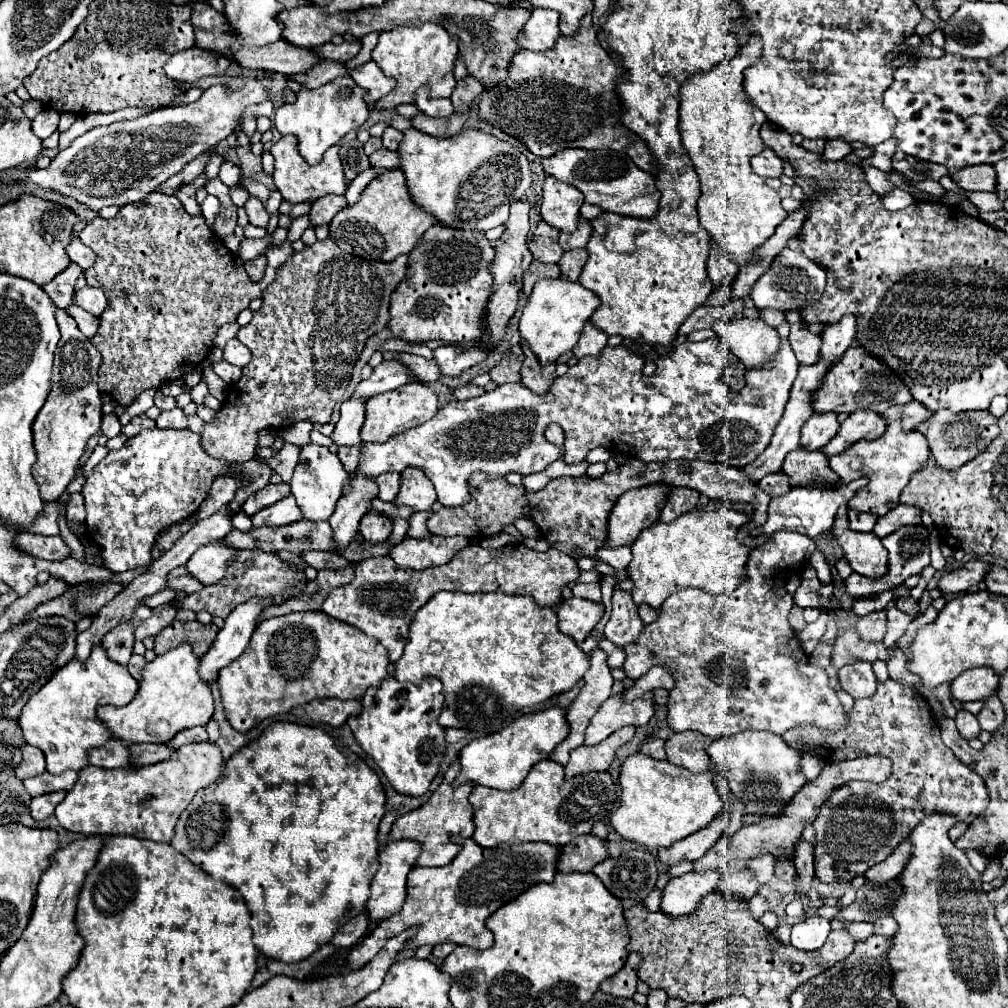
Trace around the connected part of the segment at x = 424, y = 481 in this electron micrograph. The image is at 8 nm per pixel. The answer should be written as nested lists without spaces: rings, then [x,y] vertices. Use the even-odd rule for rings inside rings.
[[[405,468],[401,472],[401,490],[395,498],[395,506],[409,506],[411,510],[419,512],[419,510],[431,510],[431,504],[437,500],[437,494],[435,494],[435,488],[431,484],[431,480],[423,474],[423,470],[419,468]]]

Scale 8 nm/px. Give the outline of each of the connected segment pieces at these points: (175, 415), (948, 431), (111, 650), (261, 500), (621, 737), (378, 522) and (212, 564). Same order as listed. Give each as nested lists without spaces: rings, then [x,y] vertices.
[[[173,408],[169,412],[161,412],[161,416],[157,418],[157,428],[183,430],[183,428],[187,428],[187,416],[183,414],[181,408]]]
[[[971,410],[971,412],[959,412],[959,414],[935,412],[929,420],[919,424],[915,430],[927,438],[931,456],[937,462],[937,466],[947,470],[961,468],[967,460],[973,460],[975,456],[979,456],[991,444],[991,440],[999,436],[997,418],[987,410],[979,410],[979,412]]]
[[[139,606],[135,612],[135,616],[131,616],[129,622],[119,622],[113,630],[109,630],[103,636],[103,648],[107,650],[107,656],[113,662],[119,664],[127,664],[131,658],[131,646],[133,646],[133,630],[139,626],[141,620],[145,620],[151,614],[151,608],[147,606]]]
[[[285,482],[267,484],[265,488],[257,490],[255,494],[251,494],[251,496],[245,500],[245,504],[241,506],[241,512],[245,512],[247,516],[253,516],[255,512],[259,512],[259,510],[263,510],[263,508],[267,508],[267,506],[271,506],[271,504],[283,500],[285,496],[289,496],[289,494],[291,494],[289,490],[291,490],[291,488],[289,488],[289,484],[285,484]]]
[[[621,728],[619,732],[613,732],[609,738],[599,742],[597,746],[579,746],[575,752],[571,752],[571,758],[565,766],[565,776],[579,776],[585,772],[605,772],[613,758],[615,750],[623,744],[627,744],[635,734],[635,728]]]
[[[375,510],[367,512],[363,518],[361,518],[361,536],[371,540],[371,542],[383,542],[389,538],[393,530],[393,522],[391,518],[387,516],[381,516],[377,514]]]
[[[215,540],[211,544],[205,544],[203,548],[199,548],[189,558],[185,568],[191,578],[201,582],[203,586],[211,586],[225,576],[227,564],[231,562],[231,556],[235,552],[237,552],[235,548],[229,548],[229,546],[221,544],[219,540]]]

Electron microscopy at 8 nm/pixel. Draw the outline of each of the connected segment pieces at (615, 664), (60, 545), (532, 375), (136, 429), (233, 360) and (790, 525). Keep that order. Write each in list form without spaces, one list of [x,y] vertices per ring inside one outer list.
[[[603,638],[603,640],[599,642],[599,648],[605,648],[605,652],[607,652],[607,656],[609,656],[609,658],[607,658],[609,668],[623,668],[623,662],[625,662],[625,650],[623,650],[623,648],[611,644],[607,638]]]
[[[19,532],[17,546],[35,558],[51,562],[61,562],[71,556],[71,548],[63,542],[61,536],[37,536],[29,532]]]
[[[523,346],[523,352],[525,352],[525,360],[523,360],[523,366],[519,370],[521,374],[521,384],[525,388],[529,388],[531,392],[535,394],[545,394],[549,392],[553,380],[555,380],[555,364],[547,364],[545,368],[535,360],[535,356],[531,356],[531,350]]]
[[[141,414],[141,416],[131,418],[131,422],[121,428],[121,432],[131,438],[131,436],[137,436],[137,434],[139,434],[141,430],[145,430],[145,428],[155,428],[155,422],[153,422],[151,418],[147,418],[145,414]]]
[[[233,338],[233,340],[229,340],[229,342],[225,344],[225,348],[223,348],[223,358],[225,358],[229,364],[235,364],[235,366],[243,368],[243,366],[251,360],[251,352],[249,352],[237,338]]]
[[[853,480],[851,484],[837,482],[833,488],[821,488],[821,486],[805,486],[805,488],[791,488],[787,496],[775,498],[769,502],[769,518],[763,526],[759,526],[751,531],[752,536],[761,534],[775,534],[779,530],[789,530],[789,532],[799,532],[809,538],[815,538],[821,532],[827,532],[835,520],[835,514],[841,504],[847,504],[859,488],[863,488],[867,480]]]

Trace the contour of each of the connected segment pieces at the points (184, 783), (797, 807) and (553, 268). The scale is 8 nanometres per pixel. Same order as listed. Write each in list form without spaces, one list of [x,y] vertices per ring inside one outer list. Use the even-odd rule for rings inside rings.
[[[191,742],[175,750],[175,756],[141,768],[95,768],[79,772],[75,786],[57,806],[55,816],[65,830],[81,834],[133,834],[155,842],[169,842],[175,834],[179,814],[193,800],[195,792],[219,780],[223,774],[223,756],[213,742]]]
[[[861,756],[861,758],[855,758],[855,760],[843,760],[843,762],[827,762],[825,768],[821,770],[821,774],[807,782],[797,796],[793,796],[793,800],[785,806],[785,810],[779,814],[779,816],[773,816],[773,818],[763,818],[761,822],[757,824],[745,824],[741,826],[733,836],[729,838],[721,838],[717,840],[705,854],[703,858],[695,860],[693,862],[693,870],[695,872],[703,872],[703,870],[719,870],[723,876],[727,874],[733,874],[737,870],[743,870],[747,868],[747,860],[755,858],[755,856],[761,856],[761,854],[771,854],[775,856],[777,860],[779,858],[789,858],[793,860],[795,856],[795,846],[799,842],[799,836],[803,832],[803,828],[807,824],[811,824],[817,814],[819,814],[819,808],[821,804],[827,800],[827,796],[851,782],[851,780],[867,780],[867,782],[883,782],[887,780],[891,774],[891,762],[883,756]]]
[[[533,260],[531,266],[529,266],[529,270],[525,272],[523,294],[529,296],[531,288],[535,286],[535,282],[539,282],[543,278],[559,278],[559,266],[557,264],[535,264],[535,260]]]

